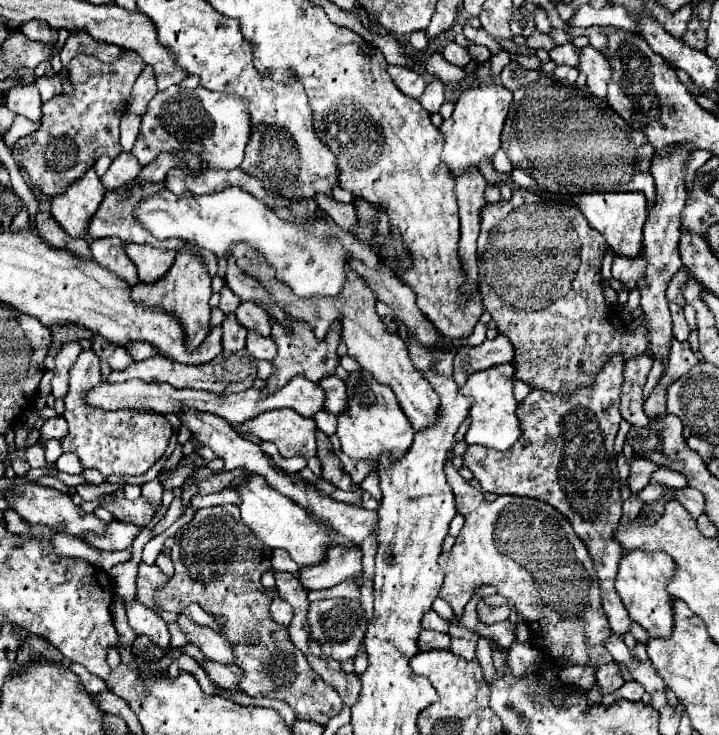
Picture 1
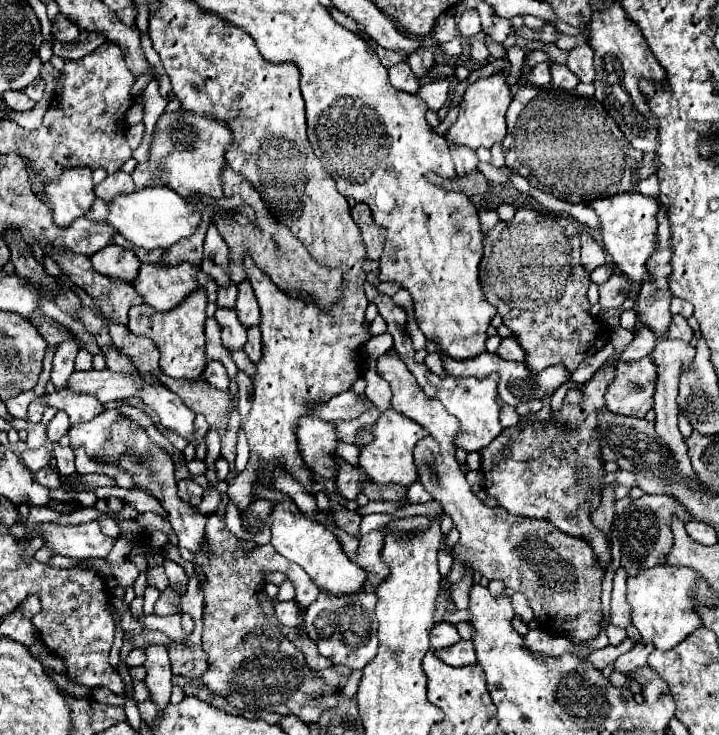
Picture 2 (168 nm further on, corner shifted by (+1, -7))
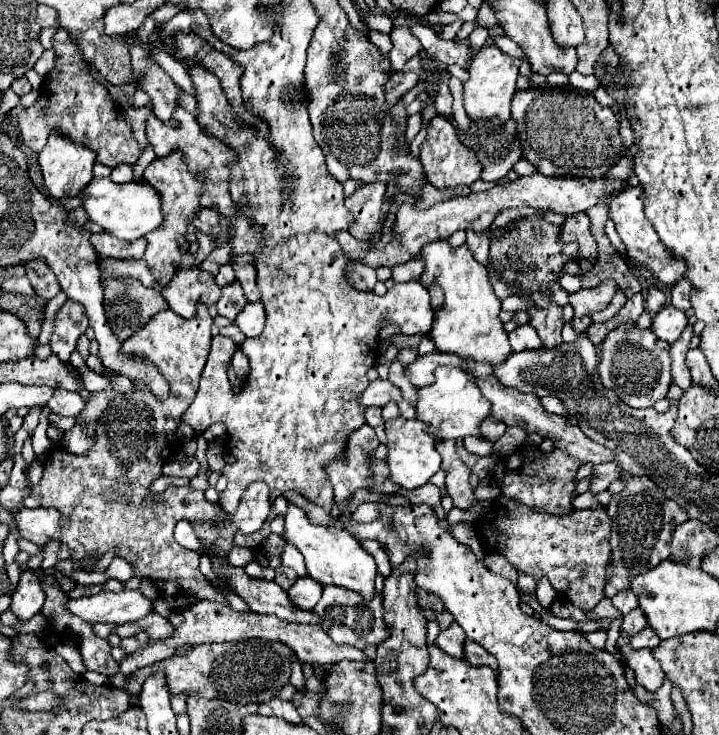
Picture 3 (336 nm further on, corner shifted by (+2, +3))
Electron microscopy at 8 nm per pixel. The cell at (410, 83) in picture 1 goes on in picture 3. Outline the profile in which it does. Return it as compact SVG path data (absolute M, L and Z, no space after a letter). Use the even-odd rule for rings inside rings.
M395 26L389 36L393 42L393 50L389 52L391 70L397 72L403 68L403 64L409 58L413 58L421 50L421 42L411 34L411 30L407 26Z

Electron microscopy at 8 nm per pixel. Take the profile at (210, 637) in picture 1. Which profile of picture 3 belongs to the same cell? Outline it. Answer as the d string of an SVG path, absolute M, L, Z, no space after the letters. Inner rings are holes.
M123 590L123 592L99 592L95 596L69 598L65 608L79 616L85 622L109 622L109 624L125 624L135 622L147 616L153 606L139 590Z

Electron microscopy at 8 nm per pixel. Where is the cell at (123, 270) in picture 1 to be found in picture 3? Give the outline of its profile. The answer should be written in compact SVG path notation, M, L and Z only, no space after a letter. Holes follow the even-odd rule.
M107 232L91 234L89 240L101 258L141 258L147 246L145 238L135 242L123 242L123 240L117 240L115 236L109 236Z

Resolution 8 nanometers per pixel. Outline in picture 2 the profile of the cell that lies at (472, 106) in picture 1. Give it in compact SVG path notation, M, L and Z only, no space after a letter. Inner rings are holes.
M492 74L488 78L476 80L472 86L466 88L464 100L460 104L460 114L444 136L446 142L456 144L456 146L466 146L472 150L478 150L480 146L490 148L490 146L502 142L506 136L504 114L506 114L510 102L512 102L512 96L510 96L510 88L504 80L504 74Z

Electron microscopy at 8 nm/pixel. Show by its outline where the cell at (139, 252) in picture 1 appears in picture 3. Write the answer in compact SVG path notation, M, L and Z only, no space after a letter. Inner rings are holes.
M187 268L177 272L177 276L173 276L173 280L169 282L169 288L165 288L165 292L161 294L165 296L173 312L189 320L195 318L199 302L203 302L205 306L217 304L221 288L215 284L211 274L199 268Z

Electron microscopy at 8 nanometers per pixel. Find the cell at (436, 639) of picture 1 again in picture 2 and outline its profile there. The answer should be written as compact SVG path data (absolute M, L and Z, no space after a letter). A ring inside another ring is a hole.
M460 640L460 642L456 642L454 646L434 650L432 654L434 654L438 660L446 662L448 666L468 666L468 664L474 664L474 662L476 662L474 644L468 642L468 640Z

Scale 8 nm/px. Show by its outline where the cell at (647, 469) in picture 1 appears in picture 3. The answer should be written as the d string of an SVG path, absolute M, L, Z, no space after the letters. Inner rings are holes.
M599 464L599 466L593 468L593 472L591 472L589 478L591 478L589 490L591 490L593 494L607 490L607 486L609 486L613 480L617 480L617 464Z

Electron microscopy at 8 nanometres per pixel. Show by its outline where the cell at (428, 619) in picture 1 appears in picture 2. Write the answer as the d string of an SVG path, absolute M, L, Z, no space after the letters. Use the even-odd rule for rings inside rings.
M440 622L432 628L430 632L430 644L432 648L442 648L442 646L452 646L454 642L458 642L460 636L456 632L456 626L454 624L448 624L448 622Z

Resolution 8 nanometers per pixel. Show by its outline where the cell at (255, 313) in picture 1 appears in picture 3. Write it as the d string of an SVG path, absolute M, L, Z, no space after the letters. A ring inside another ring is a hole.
M243 254L243 256L235 256L231 260L233 268L235 268L235 276L243 286L245 298L249 302L257 302L261 300L259 288L257 288L257 270L255 270L255 260L251 254Z

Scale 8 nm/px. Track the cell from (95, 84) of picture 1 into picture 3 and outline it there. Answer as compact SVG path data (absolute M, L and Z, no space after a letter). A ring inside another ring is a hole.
M57 28L53 36L53 50L55 50L55 66L45 76L43 86L39 90L39 98L31 108L25 108L17 104L5 120L15 120L21 130L21 140L27 148L33 152L41 152L41 148L47 142L47 136L51 130L59 128L67 138L73 142L89 146L93 152L97 152L97 162L115 168L119 164L135 164L139 158L137 142L131 136L131 128L125 122L121 110L115 108L115 104L109 100L109 92L103 84L95 82L91 76L81 50L73 46L73 40L69 38L69 32L63 28Z

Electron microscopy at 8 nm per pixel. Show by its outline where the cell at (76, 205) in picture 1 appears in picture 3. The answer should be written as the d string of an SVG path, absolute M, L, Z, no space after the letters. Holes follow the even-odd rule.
M53 130L49 134L49 140L47 140L45 148L39 152L39 164L41 164L43 178L45 178L47 194L53 196L53 198L77 196L81 192L81 188L87 184L87 180L93 178L95 162L97 162L97 154L93 150L89 150L83 144L77 144L77 142L69 140L59 130Z

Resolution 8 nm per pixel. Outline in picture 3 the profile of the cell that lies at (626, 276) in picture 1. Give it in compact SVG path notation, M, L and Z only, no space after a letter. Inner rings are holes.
M607 280L607 282L603 282L601 286L593 288L593 290L581 288L577 292L571 292L569 294L569 304L573 306L577 318L589 316L593 312L605 310L609 306L609 302L611 302L615 292L617 292L617 284L613 280Z

